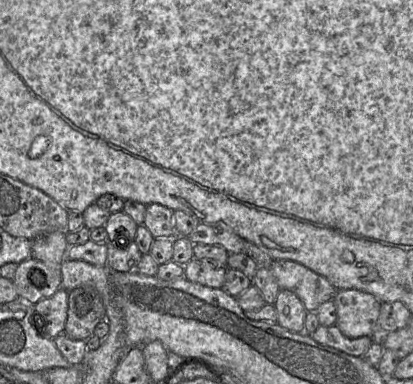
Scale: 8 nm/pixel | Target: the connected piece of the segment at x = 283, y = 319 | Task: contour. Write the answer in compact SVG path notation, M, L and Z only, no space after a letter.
M281 289L273 304L277 311L277 323L290 332L305 330L307 310L300 298L291 290Z

